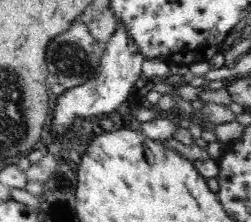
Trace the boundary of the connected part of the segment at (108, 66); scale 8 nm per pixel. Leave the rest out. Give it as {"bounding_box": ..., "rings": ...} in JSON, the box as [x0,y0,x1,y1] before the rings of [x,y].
{"bounding_box":[53,20,145,136],"rings":[[[117,20],[116,30],[104,47],[98,68],[92,78],[80,86],[63,92],[63,95],[57,98],[53,113],[53,128],[58,136],[62,136],[62,128],[68,130],[68,126],[72,126],[76,116],[80,118],[105,116],[123,108],[132,94],[134,84],[143,74],[142,62],[144,62],[145,56],[139,51],[139,46],[131,39],[127,26],[121,20]]]}

